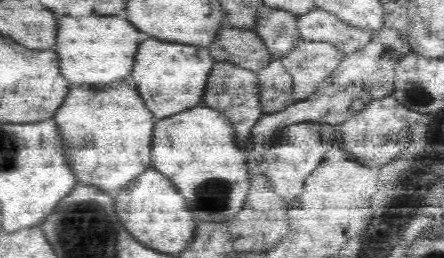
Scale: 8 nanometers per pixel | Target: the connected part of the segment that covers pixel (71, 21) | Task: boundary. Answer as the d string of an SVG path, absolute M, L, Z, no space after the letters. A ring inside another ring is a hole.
M65 16L59 20L57 50L61 54L63 74L71 82L93 84L129 76L141 42L143 32L123 16Z

